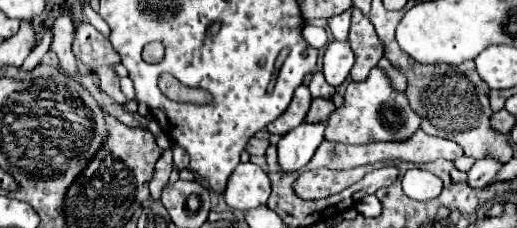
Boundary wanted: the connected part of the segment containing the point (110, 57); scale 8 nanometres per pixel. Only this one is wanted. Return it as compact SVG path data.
M79 24L79 28L75 30L73 52L75 52L77 60L81 60L83 64L87 64L91 68L121 62L119 54L113 50L109 38L103 36L99 30L95 30L91 24Z

